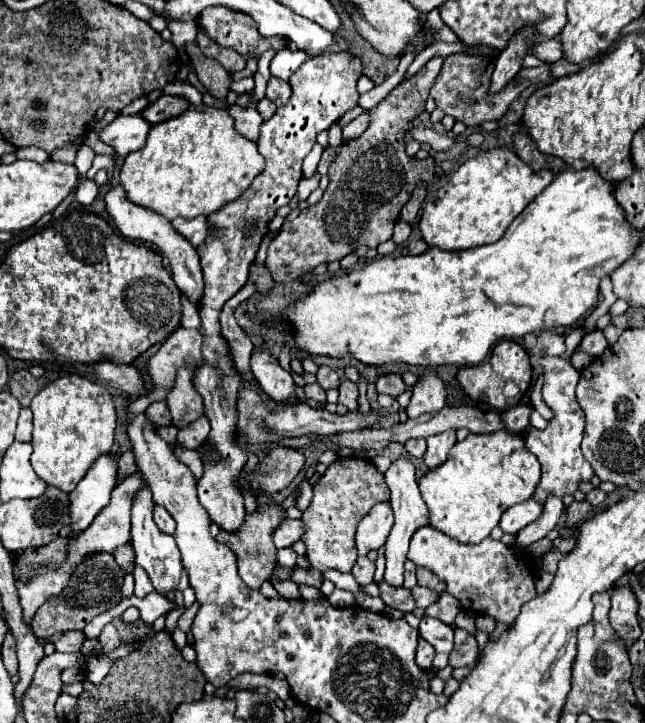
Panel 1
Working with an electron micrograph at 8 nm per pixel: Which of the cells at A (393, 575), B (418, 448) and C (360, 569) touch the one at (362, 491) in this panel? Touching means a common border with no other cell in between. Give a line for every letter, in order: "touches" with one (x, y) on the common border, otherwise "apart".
A: touches (387, 486)
B: apart
C: touches (353, 565)

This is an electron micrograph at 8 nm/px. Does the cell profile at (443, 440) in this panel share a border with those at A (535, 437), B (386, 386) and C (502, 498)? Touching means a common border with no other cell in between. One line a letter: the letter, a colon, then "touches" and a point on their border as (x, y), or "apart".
A: apart
B: apart
C: touches (446, 458)

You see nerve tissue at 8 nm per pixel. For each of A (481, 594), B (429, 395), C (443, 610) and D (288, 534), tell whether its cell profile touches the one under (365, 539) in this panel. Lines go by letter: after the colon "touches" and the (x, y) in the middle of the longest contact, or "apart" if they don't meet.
A: apart
B: apart
C: apart
D: apart

